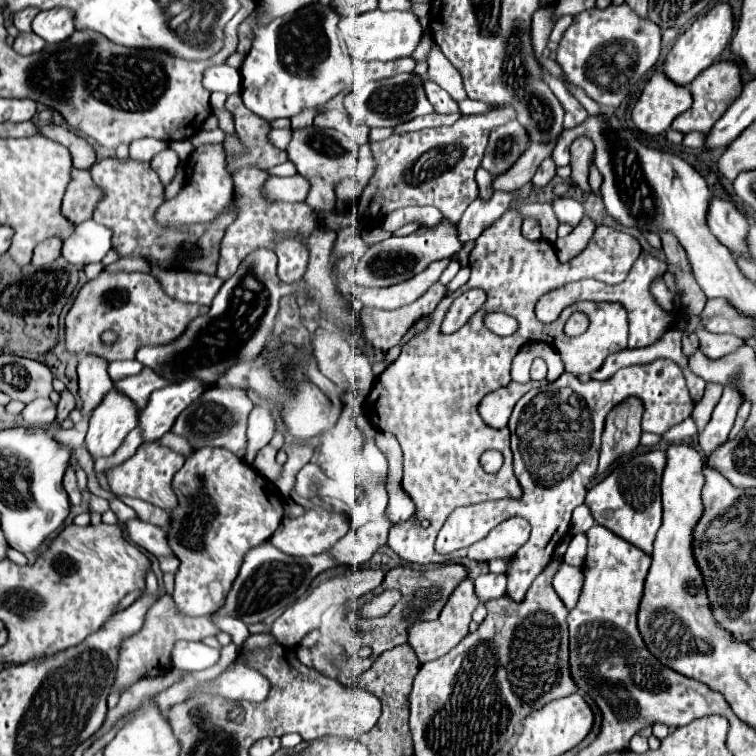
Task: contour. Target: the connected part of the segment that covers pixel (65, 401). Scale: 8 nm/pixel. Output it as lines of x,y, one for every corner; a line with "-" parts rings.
64,391
64,393
60,395
60,403
58,403
58,415
56,415
56,423
64,421
64,419
68,417
68,413
74,409
74,405
76,405
76,401
74,401
74,397
70,395
70,391

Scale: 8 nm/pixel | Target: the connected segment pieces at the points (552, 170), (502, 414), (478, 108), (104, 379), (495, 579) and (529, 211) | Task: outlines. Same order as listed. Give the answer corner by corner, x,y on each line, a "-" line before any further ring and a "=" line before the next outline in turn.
548,157
548,159
544,159
544,163
540,163
536,175
532,177
532,183
538,187
544,187
554,175
556,175
556,163
552,157
=
512,381
508,387
496,389
492,393
488,393
480,407
478,413
480,417
490,425
490,427
506,427
508,425
508,417
512,413
512,407
516,405
516,401
530,389
534,387
542,387
548,381
528,381
528,383
516,383
=
466,99
466,101
460,101
460,111
470,111
470,113
484,113
484,111
490,111
492,107
486,105
486,103
478,103
478,101
472,101
472,99
=
86,355
78,363
78,395
82,399
82,423
88,421
92,409
96,409
98,403
102,403
102,399
106,397
106,393
114,387
112,379
106,373
106,367
108,363
94,355
=
486,573
486,575
480,575
478,579
474,579
476,593
482,601
506,595
506,583
508,583
508,577
496,575
496,573
=
520,203
518,213
522,219
536,219
540,225
542,239
550,240
554,243
557,239
558,219
554,217
554,211
546,203

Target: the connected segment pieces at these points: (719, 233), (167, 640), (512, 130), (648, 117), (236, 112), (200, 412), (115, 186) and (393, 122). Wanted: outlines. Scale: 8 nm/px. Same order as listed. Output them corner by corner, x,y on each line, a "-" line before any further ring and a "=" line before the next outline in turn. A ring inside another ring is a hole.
712,197
712,203
708,207
708,229
730,251
744,253
748,257
746,243
744,243
744,237
748,233
748,221
734,207
734,203
720,197
=
162,595
156,605
148,611
144,627
128,637
122,647
120,647
120,659
118,659
118,671
116,671
116,681
114,681
114,691
124,693
130,689
138,679
144,677
154,677
154,675
164,675
172,667
172,647
176,641
186,639
186,641
202,641
204,637
218,635
220,629
216,627
212,617
198,617
198,619
188,619
178,615
176,605
172,603
170,595
=
512,119
500,127
492,129
488,149
482,161
482,167
492,173
492,177
510,169
510,165
520,157
528,145
528,135
524,127
=
662,69
654,71
646,83
638,103
632,109
632,121
648,135
664,133
670,123
692,107
692,95
688,87
676,87
=
234,93
228,97
224,105
234,115
234,129
236,137
242,143
244,151
240,155
228,155
226,157
226,169
234,177
242,167
258,167
262,171
268,171
274,165
284,163
288,157
282,149
276,149
268,143
268,121
260,119
252,111
248,111
240,99
240,93
=
208,387
196,403
192,403
188,409
180,413
176,419
172,433
182,435
188,439
188,443
194,449
202,447
224,447
228,451
234,451
236,455
244,457
246,453
246,427
248,427
248,413
252,409
252,401
246,395
246,391
232,389
232,387
=
114,157
94,163
90,175
102,189
100,203
94,211
94,221
112,229
112,249
120,257
142,257
152,265
152,269
176,267
176,271
204,271
206,275
216,273
224,231
230,223
236,221
238,215
236,195
232,199
232,207
228,207
220,219
214,219
214,223
164,227
154,221
156,209
166,201
164,183
160,183
160,177
156,171
152,171
150,163
140,163
134,159
122,163
=
400,73
382,81
372,81
366,87
352,91
344,99
346,111
356,125
368,125
368,127
396,127
398,123
410,121
418,115
434,113
434,107
428,103
426,91
424,91
424,79
416,73

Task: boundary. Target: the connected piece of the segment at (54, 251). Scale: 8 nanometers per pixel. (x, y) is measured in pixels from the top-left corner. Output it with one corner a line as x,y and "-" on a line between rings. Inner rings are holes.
48,237
46,241
42,241
36,249
34,249
34,257
32,257
32,265
44,265
54,261
60,255
60,247
62,247
62,239
60,237

